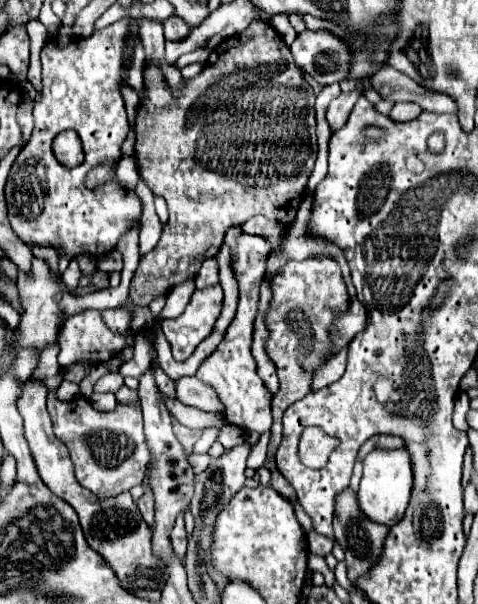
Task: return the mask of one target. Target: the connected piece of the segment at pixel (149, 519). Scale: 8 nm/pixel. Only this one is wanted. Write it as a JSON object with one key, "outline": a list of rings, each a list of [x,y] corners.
{"outline":[[[146,492],[136,504],[138,504],[138,510],[142,512],[142,518],[144,518],[146,524],[152,528],[152,526],[154,526],[154,502],[152,502],[152,492]]]}

